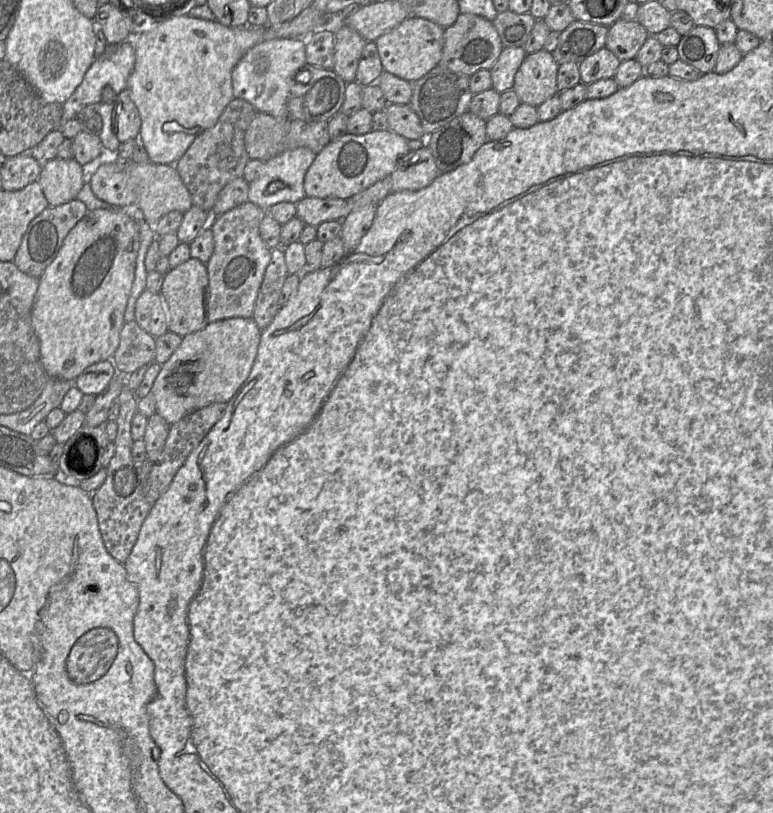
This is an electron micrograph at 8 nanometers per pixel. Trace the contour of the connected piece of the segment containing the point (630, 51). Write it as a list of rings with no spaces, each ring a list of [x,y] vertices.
[[[619,19],[608,28],[605,48],[620,61],[635,59],[650,34],[638,21]]]

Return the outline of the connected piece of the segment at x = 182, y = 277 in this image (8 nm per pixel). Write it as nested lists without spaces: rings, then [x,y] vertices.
[[[191,257],[169,269],[164,275],[160,295],[167,311],[169,331],[183,337],[203,329],[208,324],[209,278],[207,264]]]

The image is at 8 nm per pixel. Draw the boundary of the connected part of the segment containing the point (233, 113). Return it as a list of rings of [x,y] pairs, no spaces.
[[[233,98],[217,122],[199,134],[174,164],[194,205],[211,214],[211,209],[222,188],[233,179],[243,176],[245,165],[250,159],[245,147],[245,132],[257,112],[246,100]]]

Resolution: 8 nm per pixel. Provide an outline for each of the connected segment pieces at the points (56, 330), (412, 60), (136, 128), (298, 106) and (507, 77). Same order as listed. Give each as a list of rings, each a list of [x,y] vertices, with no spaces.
[[[114,207],[88,210],[67,234],[56,257],[38,278],[31,310],[32,326],[39,340],[39,361],[50,379],[75,381],[88,366],[112,360],[125,324],[124,313],[134,281],[139,246],[139,227],[131,211]]]
[[[408,16],[398,26],[375,40],[384,71],[411,83],[433,68],[442,56],[444,28],[428,19]]]
[[[128,88],[120,92],[112,112],[112,131],[122,143],[138,139],[141,128],[139,111],[130,97]]]
[[[306,63],[302,68],[311,72],[308,83],[296,82],[290,88],[288,119],[305,122],[328,121],[340,111],[345,97],[345,82],[333,69]]]
[[[504,47],[490,69],[492,88],[499,93],[513,88],[514,77],[527,53],[523,47]]]

